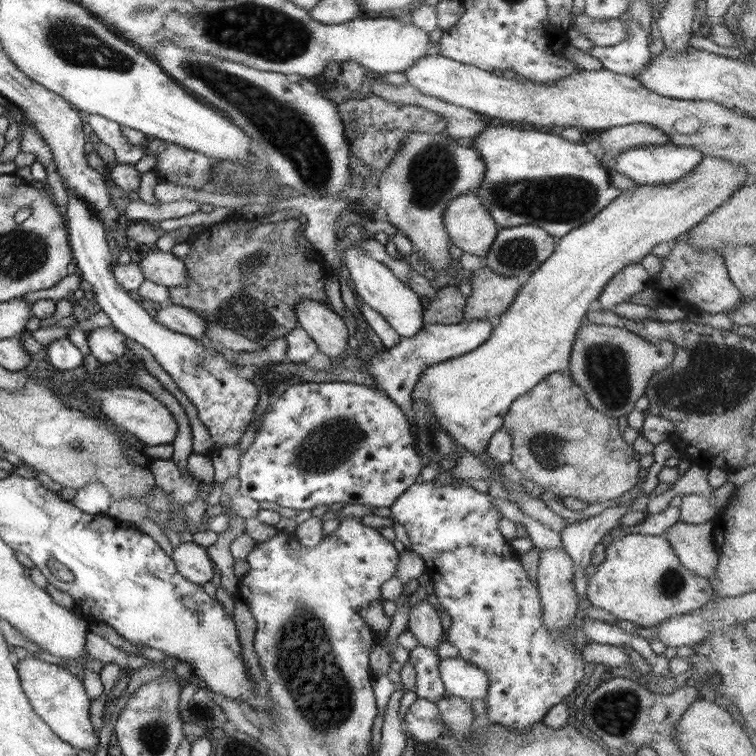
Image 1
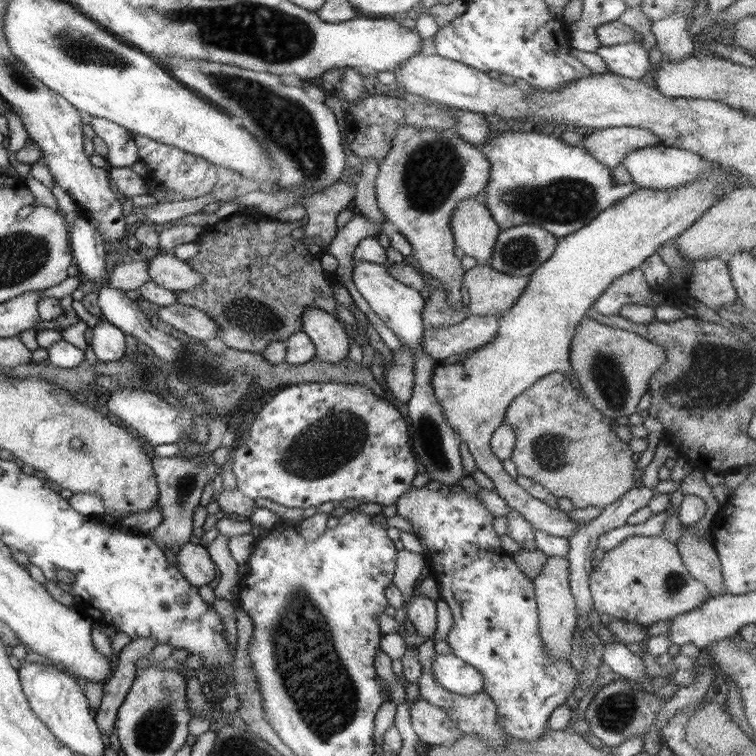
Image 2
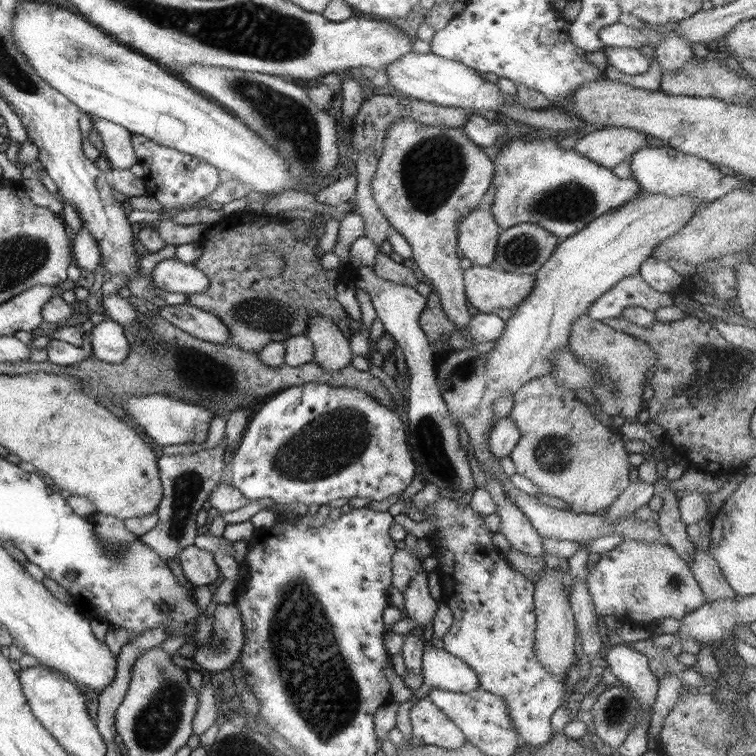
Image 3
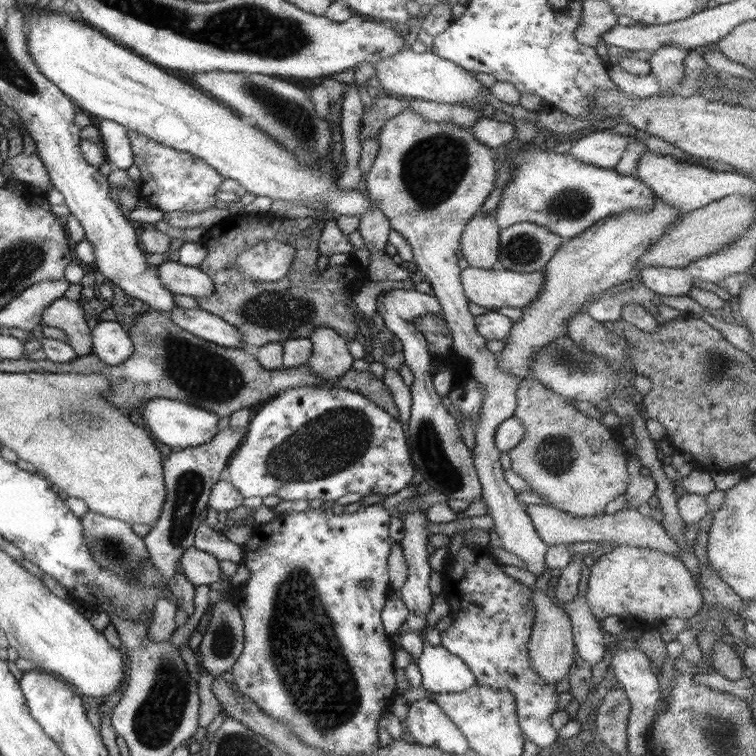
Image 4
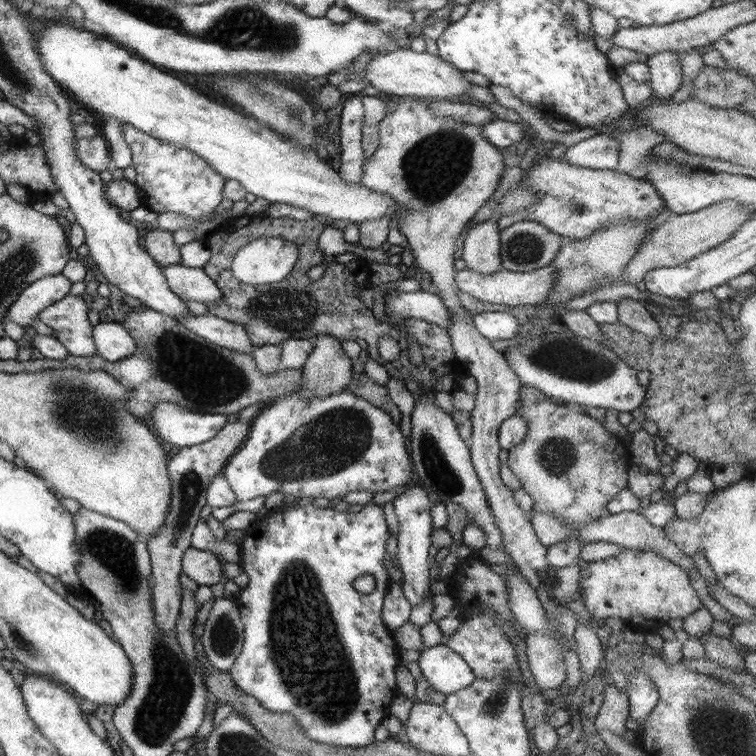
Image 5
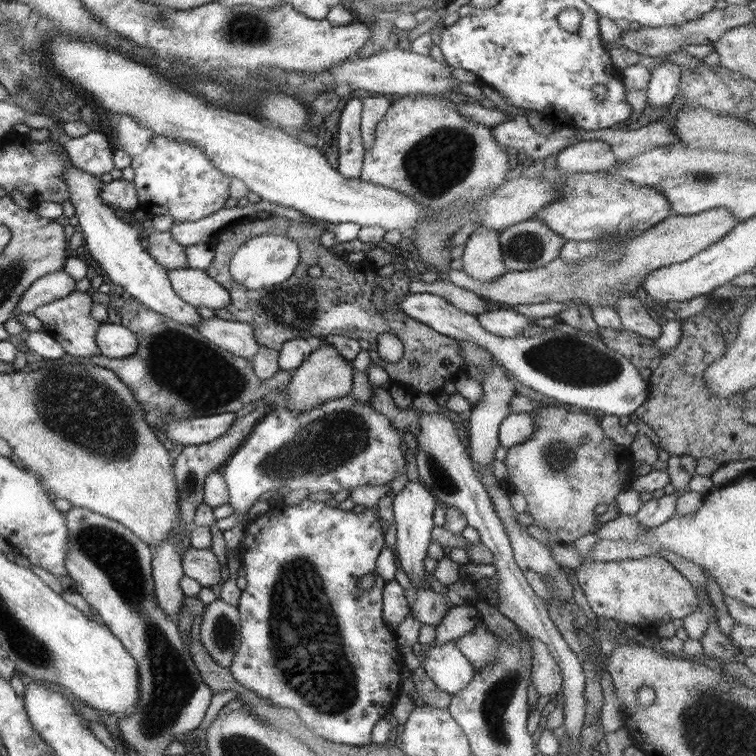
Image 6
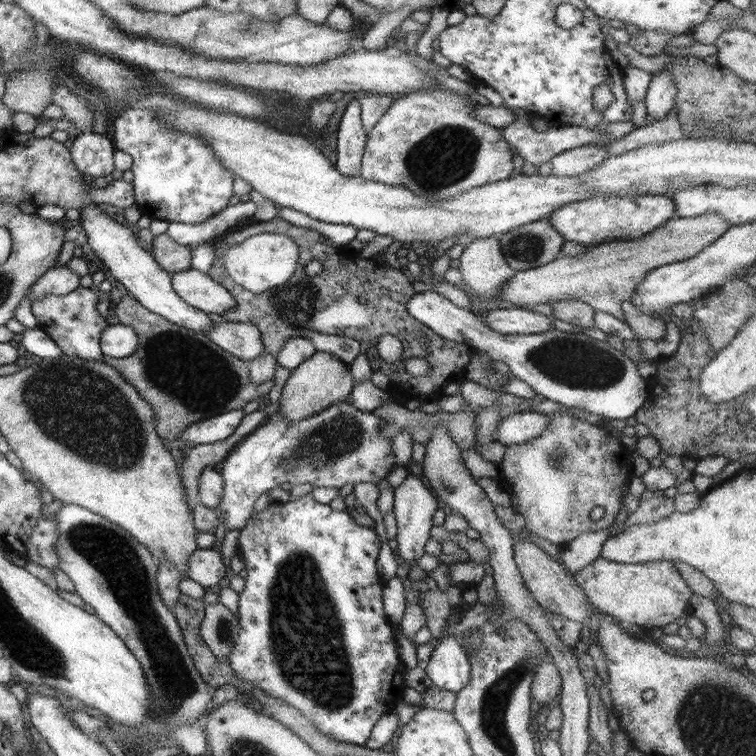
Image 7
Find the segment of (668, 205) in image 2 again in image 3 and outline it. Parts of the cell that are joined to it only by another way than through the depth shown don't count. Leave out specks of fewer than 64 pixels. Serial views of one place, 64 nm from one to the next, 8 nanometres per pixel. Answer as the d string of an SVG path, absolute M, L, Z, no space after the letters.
M641 191L633 200L597 216L579 232L561 239L550 257L535 272L535 284L529 296L525 296L511 309L512 315L505 321L501 336L493 341L494 348L489 353L473 357L467 362L463 372L455 374L452 369L450 375L437 384L437 390L453 421L465 428L473 448L473 456L481 471L490 472L489 476L494 476L500 482L504 494L529 520L541 539L579 543L614 533L621 536L621 541L666 546L658 525L654 524L654 518L638 521L630 515L623 519L623 522L615 521L614 524L608 524L603 517L596 514L575 515L571 511L545 506L533 496L515 489L502 472L497 458L489 451L489 427L497 421L491 405L499 395L511 393L513 396L521 385L551 371L553 353L568 346L571 323L585 314L589 305L605 294L611 286L623 278L638 274L639 265L653 253L655 247L681 229L691 219L691 215L702 206L703 204L693 202L689 194L671 198L665 194Z

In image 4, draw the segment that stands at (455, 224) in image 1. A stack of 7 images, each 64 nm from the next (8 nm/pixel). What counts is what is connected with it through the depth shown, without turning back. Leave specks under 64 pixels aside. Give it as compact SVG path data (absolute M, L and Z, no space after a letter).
M477 211L465 222L459 249L469 267L484 270L497 267L499 231L492 213Z

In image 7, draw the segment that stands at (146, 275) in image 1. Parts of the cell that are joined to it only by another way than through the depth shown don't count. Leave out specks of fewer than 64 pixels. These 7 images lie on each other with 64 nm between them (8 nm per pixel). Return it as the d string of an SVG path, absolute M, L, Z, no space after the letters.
M185 270L170 276L171 288L183 302L206 314L225 314L235 308L235 299L205 273Z

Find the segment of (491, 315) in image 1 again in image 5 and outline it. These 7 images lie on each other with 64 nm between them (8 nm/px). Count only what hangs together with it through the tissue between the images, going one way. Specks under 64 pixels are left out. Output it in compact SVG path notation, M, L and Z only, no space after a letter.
M547 265L527 273L510 272L501 268L497 273L486 276L470 272L464 268L456 272L455 278L458 290L474 296L481 302L507 304L507 306L526 306L539 304L551 294L556 274L554 274L553 265Z

